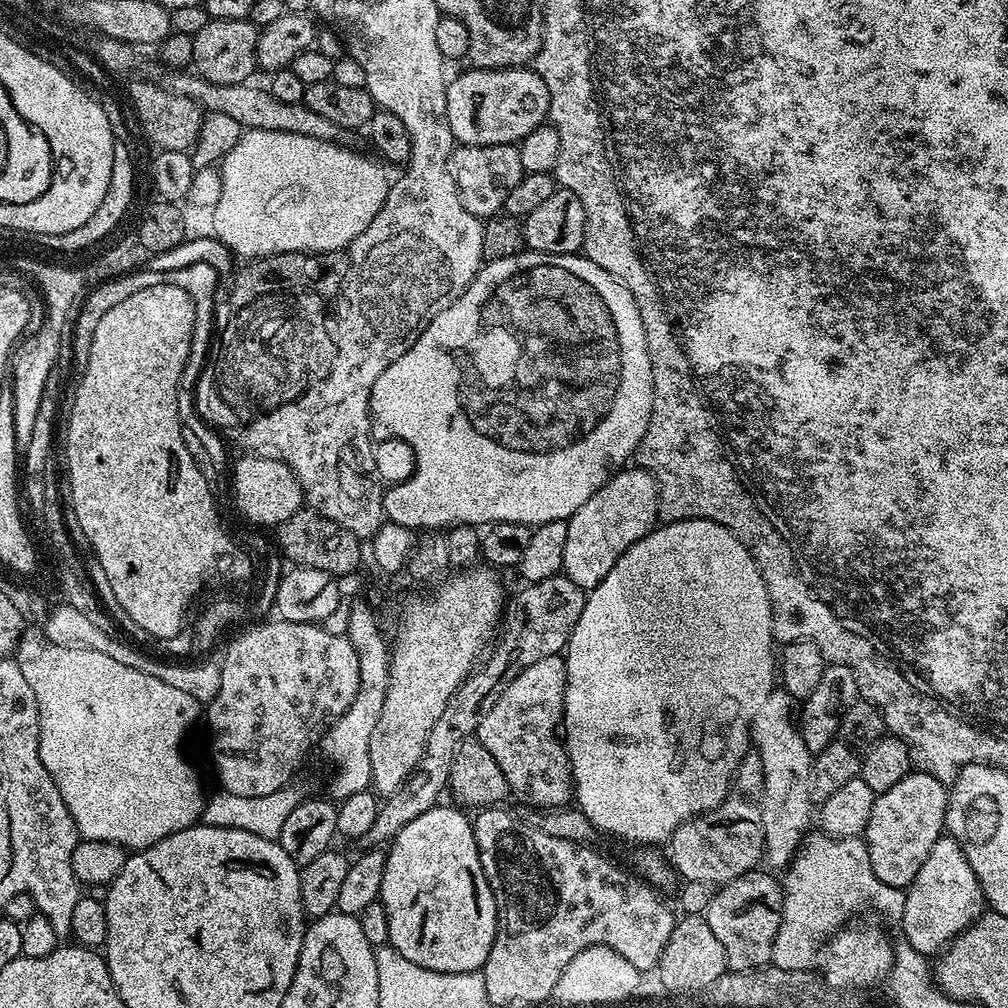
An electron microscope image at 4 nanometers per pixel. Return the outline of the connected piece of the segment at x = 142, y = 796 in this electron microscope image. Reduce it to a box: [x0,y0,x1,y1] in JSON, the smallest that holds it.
[14,627,206,850]

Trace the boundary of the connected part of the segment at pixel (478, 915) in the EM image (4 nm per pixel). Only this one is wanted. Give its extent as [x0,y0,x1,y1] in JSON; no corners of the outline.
[379,806,496,972]

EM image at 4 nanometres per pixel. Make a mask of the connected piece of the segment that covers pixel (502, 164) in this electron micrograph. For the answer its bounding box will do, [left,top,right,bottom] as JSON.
[452,144,526,218]

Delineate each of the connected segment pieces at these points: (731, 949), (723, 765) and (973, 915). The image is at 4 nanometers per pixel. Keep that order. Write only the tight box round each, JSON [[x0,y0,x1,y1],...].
[[704,870,784,972],[562,520,778,846],[898,836,985,953]]

